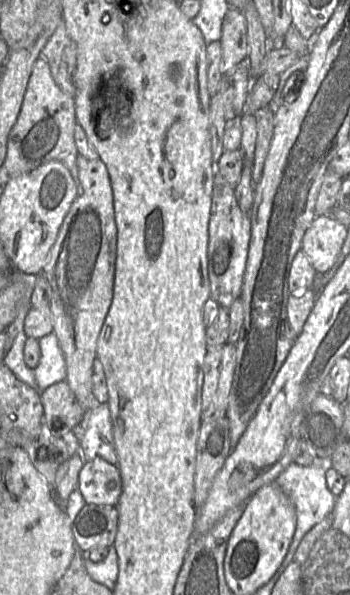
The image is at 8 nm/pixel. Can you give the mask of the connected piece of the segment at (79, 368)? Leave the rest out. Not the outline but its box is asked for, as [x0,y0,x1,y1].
[44,156,117,413]

